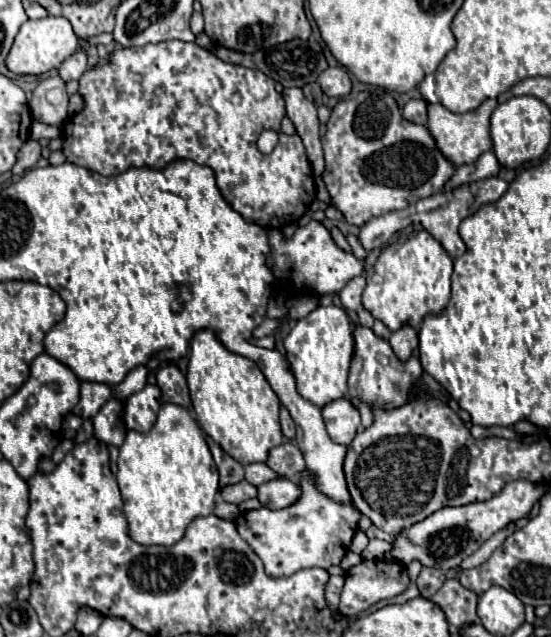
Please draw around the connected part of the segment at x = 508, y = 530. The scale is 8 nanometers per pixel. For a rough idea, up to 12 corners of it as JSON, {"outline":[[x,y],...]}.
{"outline":[[515,522],[495,533],[460,565],[467,570],[483,564],[511,535]]}

